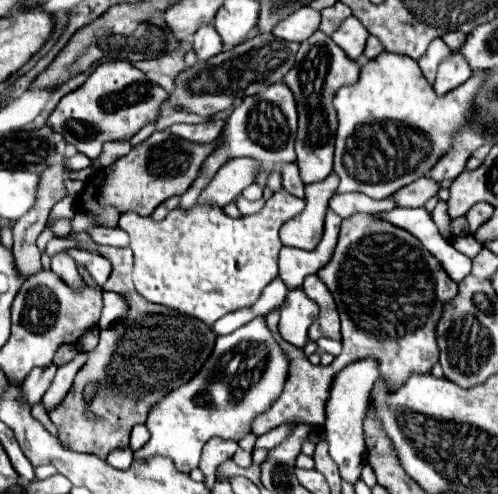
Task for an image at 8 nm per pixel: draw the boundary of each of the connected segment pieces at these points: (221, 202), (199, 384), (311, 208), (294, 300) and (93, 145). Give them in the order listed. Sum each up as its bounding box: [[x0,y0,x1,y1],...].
[[200,158,262,208],[134,316,288,472],[280,172,338,250],[278,288,318,348],[48,62,170,160]]

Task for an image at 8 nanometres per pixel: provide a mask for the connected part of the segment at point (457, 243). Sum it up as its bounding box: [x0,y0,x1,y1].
[452,234,482,258]

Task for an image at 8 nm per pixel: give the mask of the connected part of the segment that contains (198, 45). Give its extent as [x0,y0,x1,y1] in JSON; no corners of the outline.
[194,24,222,60]

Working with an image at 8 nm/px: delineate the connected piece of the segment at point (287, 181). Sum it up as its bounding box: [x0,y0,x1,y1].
[282,164,304,198]

